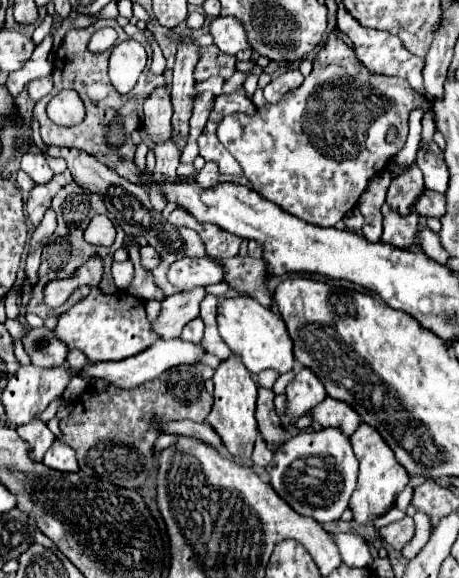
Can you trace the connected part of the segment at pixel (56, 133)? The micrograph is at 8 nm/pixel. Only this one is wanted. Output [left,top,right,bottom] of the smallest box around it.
[33,20,163,182]

